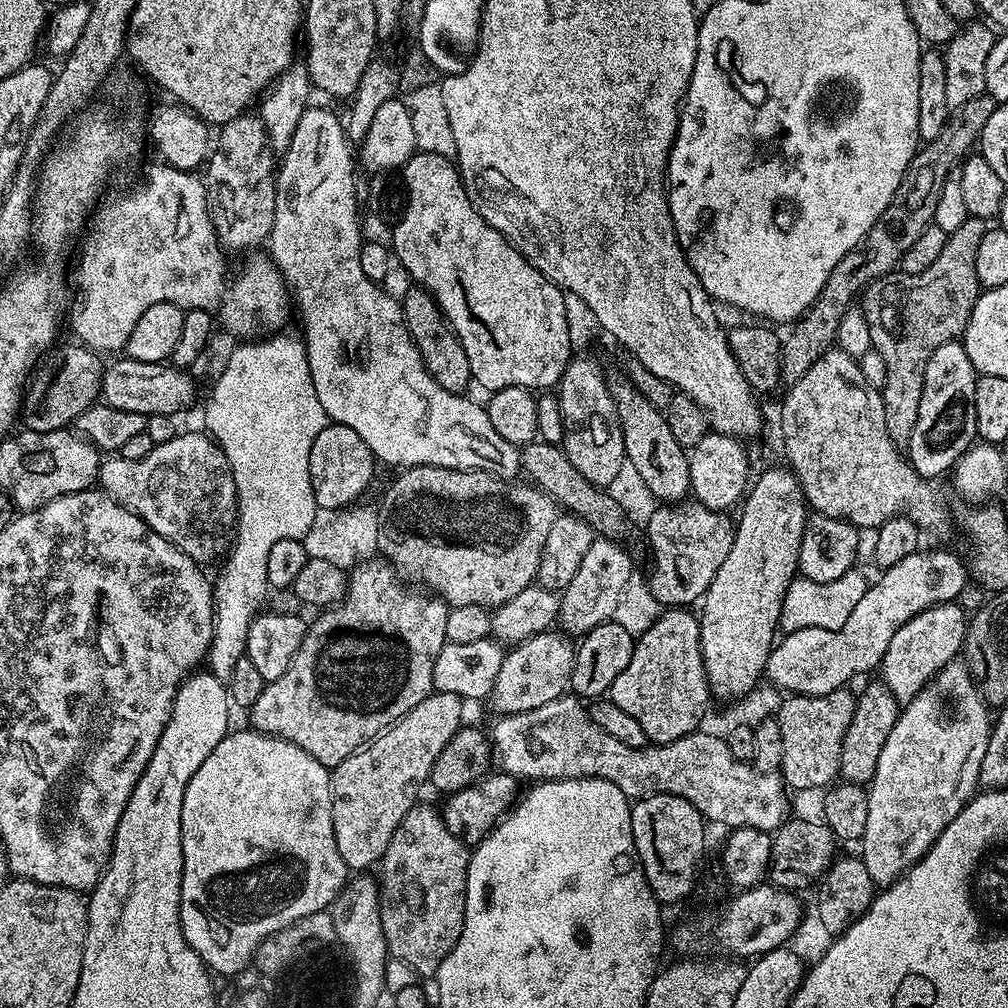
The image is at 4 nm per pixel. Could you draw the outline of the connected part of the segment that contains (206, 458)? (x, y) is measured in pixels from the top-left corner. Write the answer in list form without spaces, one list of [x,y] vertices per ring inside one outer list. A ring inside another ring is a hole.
[[[181,431],[174,438],[170,438],[170,442],[153,446],[146,458],[105,459],[100,466],[98,484],[118,503],[138,514],[138,518],[147,522],[159,536],[185,552],[191,560],[201,566],[208,566],[211,560],[219,561],[231,549],[238,509],[234,474],[230,470],[226,454],[211,436],[200,432]]]

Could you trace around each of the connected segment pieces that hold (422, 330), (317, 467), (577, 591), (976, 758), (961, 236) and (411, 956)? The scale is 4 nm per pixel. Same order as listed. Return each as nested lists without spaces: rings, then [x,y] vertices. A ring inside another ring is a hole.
[[[411,286],[402,295],[404,321],[410,330],[412,340],[422,354],[422,362],[426,370],[446,390],[460,394],[467,384],[473,383],[470,370],[470,358],[466,358],[466,350],[462,350],[462,342],[456,336],[451,324],[444,318],[444,313],[436,304],[436,299],[427,290],[419,286]]]
[[[329,422],[310,446],[310,482],[317,509],[355,505],[372,478],[372,464],[371,450],[358,434],[354,434],[354,430],[350,430],[350,426]]]
[[[593,539],[590,550],[586,550],[586,555],[582,557],[582,566],[578,566],[578,574],[574,574],[574,578],[570,578],[570,582],[559,593],[560,612],[558,624],[569,637],[579,638],[584,633],[594,630],[594,626],[605,624],[607,620],[612,619],[614,606],[617,603],[617,595],[621,587],[625,585],[626,580],[634,574],[631,558],[618,545],[620,544],[616,543],[613,539]]]
[[[963,663],[946,665],[923,691],[903,705],[899,718],[890,730],[890,738],[886,738],[886,746],[882,746],[882,754],[878,754],[878,770],[874,770],[874,778],[866,788],[870,806],[866,814],[866,830],[864,839],[858,844],[858,848],[864,851],[862,859],[866,870],[870,870],[870,878],[878,886],[895,883],[916,865],[934,846],[942,830],[946,830],[946,826],[958,818],[968,801],[977,795],[980,767],[986,750],[956,750],[954,736],[960,736],[960,726],[956,720],[952,720],[952,726],[946,724],[942,712],[942,708],[946,708],[952,698],[966,702],[967,673]]]
[[[969,216],[959,230],[949,235],[942,254],[938,254],[930,270],[913,276],[905,276],[897,270],[868,285],[862,293],[862,311],[870,326],[873,349],[880,352],[886,362],[886,386],[882,389],[886,434],[890,434],[896,449],[907,449],[910,434],[914,434],[926,366],[934,350],[963,337],[970,322],[982,291],[974,258],[981,255],[978,246],[989,227],[989,221]]]
[[[417,802],[412,805],[410,810],[406,810],[406,818],[402,818],[402,822],[398,822],[398,830],[394,830],[394,838],[390,838],[390,846],[386,846],[386,850],[384,851],[384,859],[381,860],[378,865],[382,934],[386,934],[388,954],[393,961],[401,960],[406,967],[413,968],[413,970],[416,971],[420,976],[428,976],[428,978],[435,977],[436,972],[442,966],[442,962],[446,958],[446,954],[450,954],[450,950],[458,942],[458,938],[462,934],[462,926],[464,925],[464,911],[466,910],[466,878],[468,877],[469,859],[469,845],[463,844],[461,840],[454,838],[454,834],[450,834],[450,830],[446,826],[443,815],[441,815],[437,809],[435,812],[430,805],[423,804],[423,802]]]

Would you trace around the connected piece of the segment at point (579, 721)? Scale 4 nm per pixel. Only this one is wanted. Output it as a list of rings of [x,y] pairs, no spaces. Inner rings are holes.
[[[565,694],[538,710],[526,710],[518,714],[499,717],[490,731],[490,743],[503,771],[527,782],[546,780],[605,780],[629,798],[653,796],[655,792],[669,792],[678,798],[686,798],[690,806],[700,811],[705,821],[725,824],[725,829],[753,828],[774,833],[789,819],[788,795],[784,777],[779,771],[760,772],[751,763],[736,760],[730,754],[727,739],[723,735],[711,736],[705,730],[697,730],[669,744],[649,743],[643,748],[631,748],[626,742],[618,742],[606,730],[592,721],[589,709],[583,708],[575,695]]]

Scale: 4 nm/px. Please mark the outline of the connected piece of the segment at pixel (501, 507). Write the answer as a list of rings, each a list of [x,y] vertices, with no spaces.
[[[423,464],[420,468],[401,471],[397,476],[400,477],[385,490],[384,497],[381,498],[380,504],[378,503],[377,549],[379,555],[391,564],[405,581],[413,580],[416,584],[425,584],[429,588],[425,588],[429,593],[435,594],[452,608],[482,606],[489,610],[495,610],[499,604],[504,604],[510,598],[514,598],[514,594],[522,594],[522,590],[526,590],[533,584],[546,534],[550,534],[550,526],[556,521],[558,515],[557,505],[551,496],[528,482],[520,484],[521,482],[499,480],[485,472],[465,472],[462,468],[435,468]]]

